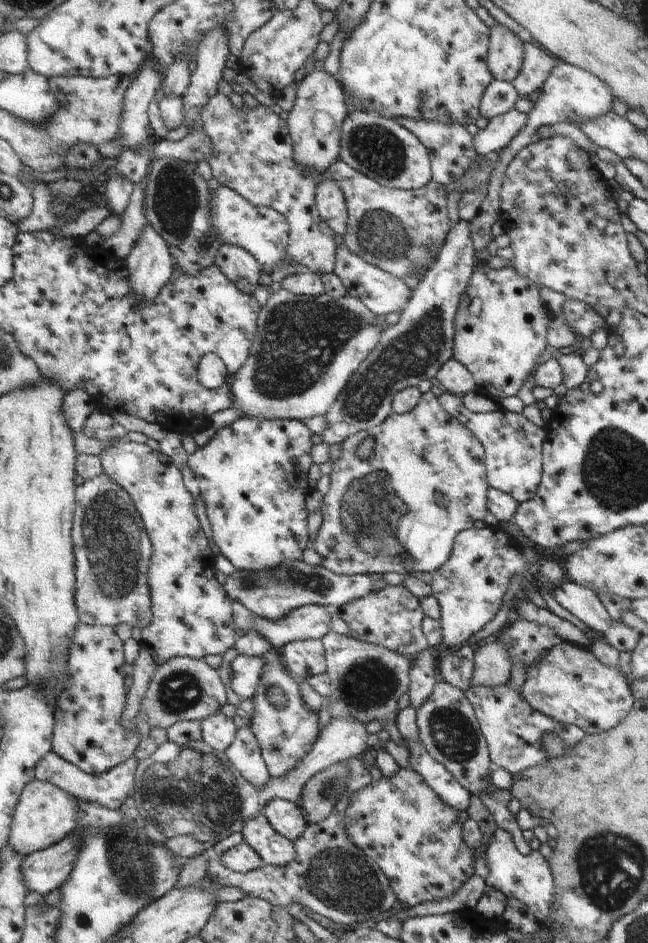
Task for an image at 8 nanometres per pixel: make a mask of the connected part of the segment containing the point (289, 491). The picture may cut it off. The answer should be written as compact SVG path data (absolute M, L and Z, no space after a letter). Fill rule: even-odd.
M239 418L237 422L219 430L205 448L197 448L195 454L189 456L189 468L199 478L199 492L207 506L207 518L211 522L211 540L219 548L221 556L227 556L237 566L237 570L275 570L285 560L301 560L305 548L311 548L311 512L305 510L305 492L309 492L309 486L307 478L297 476L297 472L305 476L315 464L315 444L311 444L311 436L311 428L307 428L301 420Z

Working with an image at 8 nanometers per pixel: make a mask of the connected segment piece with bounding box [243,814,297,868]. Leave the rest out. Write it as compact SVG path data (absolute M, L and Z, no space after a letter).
M265 814L249 820L243 828L245 844L249 844L257 856L261 856L267 866L287 868L297 860L295 842L273 828Z

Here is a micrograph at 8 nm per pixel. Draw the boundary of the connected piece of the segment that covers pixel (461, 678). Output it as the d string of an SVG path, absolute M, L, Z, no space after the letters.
M463 644L459 650L447 654L439 664L439 676L443 682L453 684L467 692L473 688L475 678L475 644Z

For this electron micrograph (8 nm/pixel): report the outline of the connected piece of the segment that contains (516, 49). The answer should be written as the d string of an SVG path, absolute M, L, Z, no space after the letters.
M499 24L491 28L491 50L489 50L489 68L497 80L515 82L527 60L527 42L523 42L513 30Z

